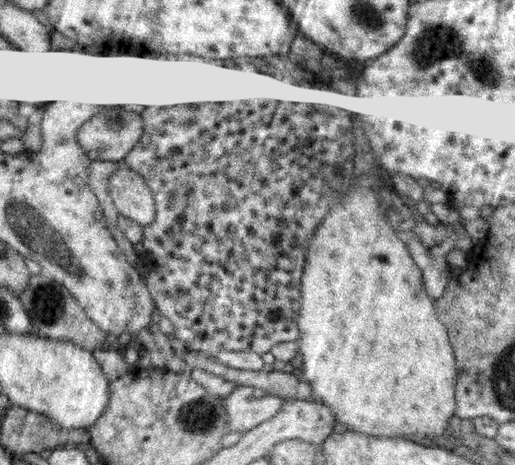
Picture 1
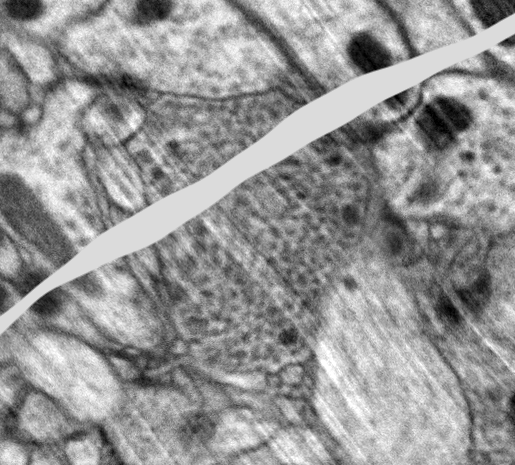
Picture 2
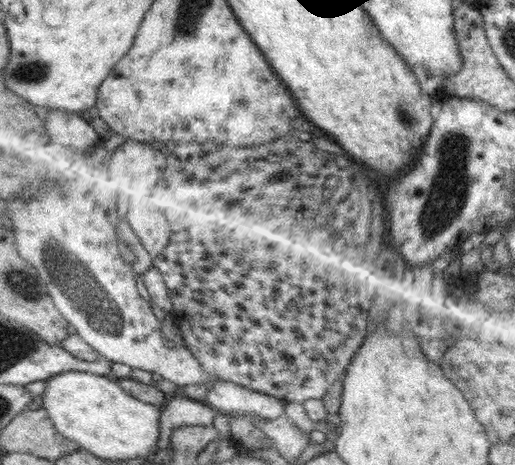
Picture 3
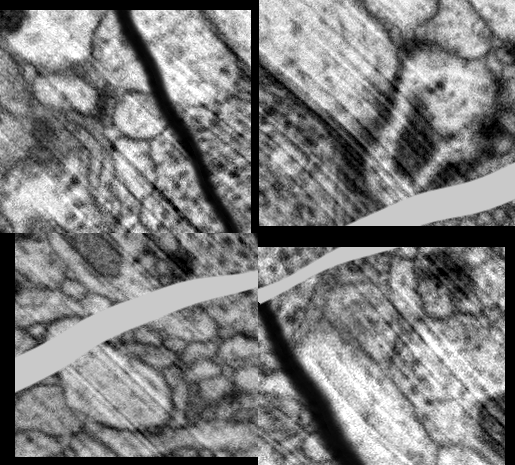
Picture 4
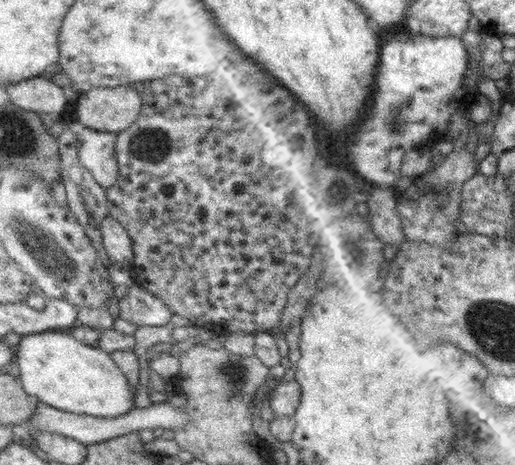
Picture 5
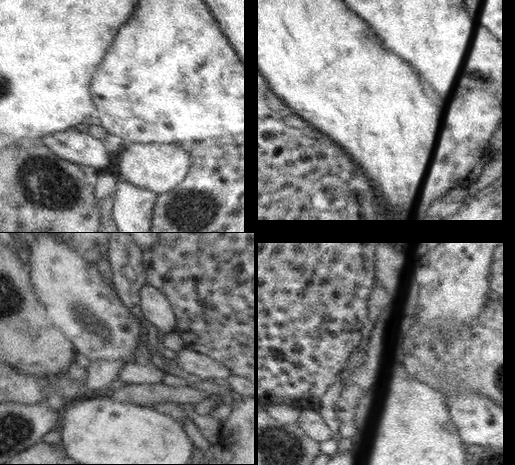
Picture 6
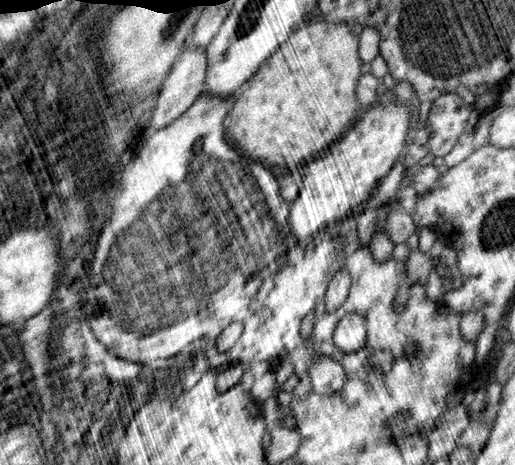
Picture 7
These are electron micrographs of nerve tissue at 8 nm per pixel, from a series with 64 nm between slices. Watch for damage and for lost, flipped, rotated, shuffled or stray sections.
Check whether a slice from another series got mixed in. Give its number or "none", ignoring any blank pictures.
7

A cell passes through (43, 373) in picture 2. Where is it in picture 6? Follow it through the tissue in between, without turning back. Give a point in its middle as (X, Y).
(119, 437)

